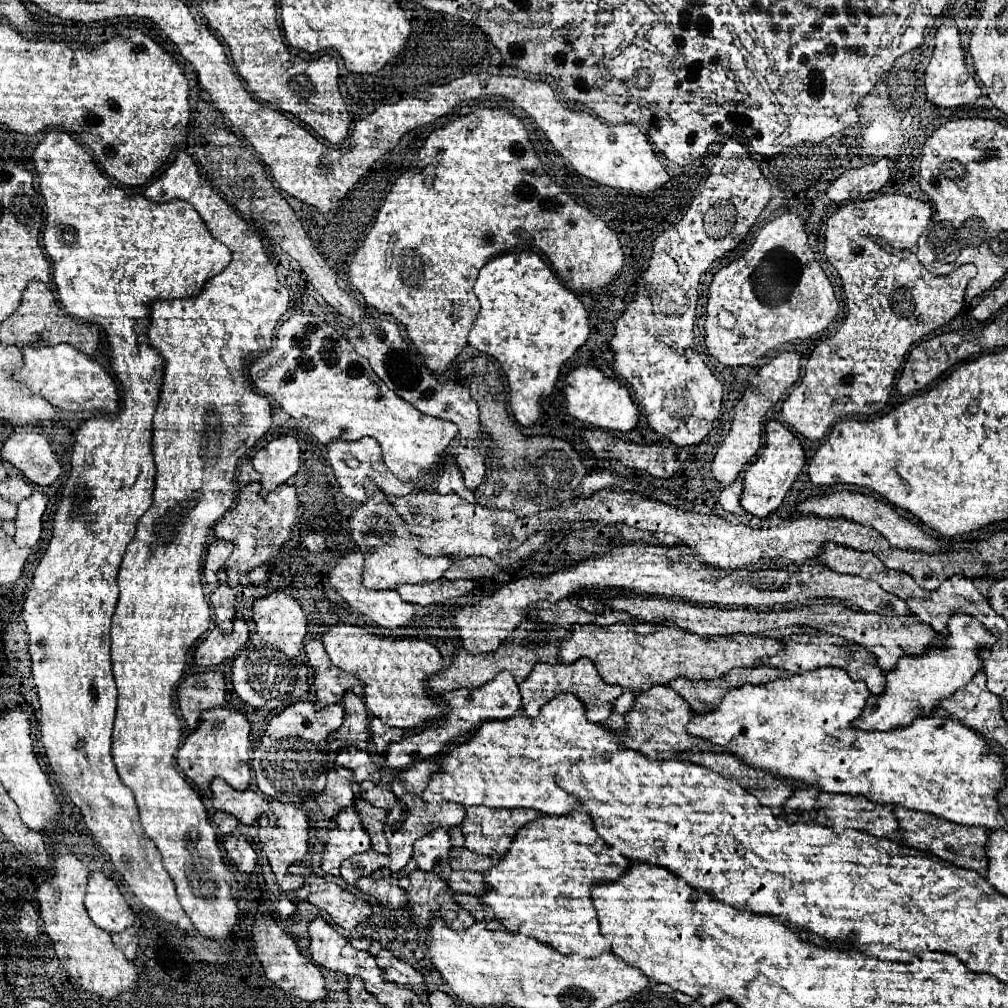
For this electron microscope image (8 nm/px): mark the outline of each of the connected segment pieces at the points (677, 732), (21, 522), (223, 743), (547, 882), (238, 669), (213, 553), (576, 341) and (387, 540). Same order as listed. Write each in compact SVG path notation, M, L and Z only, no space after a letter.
M653 686L653 690L635 692L633 706L625 714L625 722L627 722L625 736L623 736L627 738L625 746L641 752L651 760L671 760L671 758L677 760L685 750L693 746L701 750L715 748L711 742L687 734L685 726L691 718L693 718L693 712L687 706L687 702L683 702L683 698L679 698L679 694L675 694L675 690L671 690L669 686Z
M35 490L27 500L19 502L17 518L15 518L15 544L17 546L35 546L41 536L41 516L47 506L47 494Z
M218 707L202 712L200 725L193 734L187 736L185 744L177 752L177 764L187 778L191 778L197 788L209 798L209 782L215 776L221 776L231 788L247 790L251 782L251 766L249 766L249 722L240 711Z
M575 808L571 814L559 818L541 816L539 820L529 822L527 826L517 830L509 852L501 858L497 866L489 868L483 874L485 892L481 894L479 900L485 912L493 920L501 922L505 932L525 934L559 950L561 954L579 954L579 956L595 958L609 950L609 942L599 932L599 922L591 900L591 886L597 882L617 880L619 874L625 874L627 864L629 860L623 854L605 846L605 842L595 832L593 822L589 814L585 814L585 810Z
M273 592L255 600L251 622L253 630L247 646L237 654L231 666L233 688L239 698L253 708L283 710L309 692L309 666L303 652L307 618L293 596Z
M215 540L213 544L209 544L207 548L207 556L205 556L205 570L207 572L217 572L223 568L223 564L227 562L227 558L233 552L233 544L231 542L223 542L223 540Z
M515 250L489 260L479 272L479 278L475 282L475 294L479 298L481 310L469 332L469 346L499 360L511 388L511 412L521 426L529 428L539 420L539 402L553 392L563 362L569 360L585 344L589 336L591 328L587 310L583 308L581 300L559 282L559 278L545 264L545 260L539 254L527 250Z
M375 488L367 498L371 500L367 500L365 506L361 506L361 510L353 512L351 516L353 542L365 556L363 584L373 590L393 590L397 584L423 584L439 580L453 560L447 556L423 556L419 550L415 550L415 542L419 538L407 530L407 524L397 516L395 508L387 502L379 488Z

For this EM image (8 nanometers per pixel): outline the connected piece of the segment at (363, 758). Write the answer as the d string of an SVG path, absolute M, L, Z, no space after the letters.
M353 746L349 748L343 748L339 754L337 754L337 760L335 760L339 766L345 766L349 768L353 774L355 774L355 780L361 784L363 780L371 780L375 784L379 784L381 780L381 772L377 768L377 764L373 762L373 756L365 750L357 750Z

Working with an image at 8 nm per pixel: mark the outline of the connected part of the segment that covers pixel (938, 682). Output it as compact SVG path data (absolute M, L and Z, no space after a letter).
M957 610L947 622L947 636L939 636L933 644L927 646L927 652L921 656L903 656L897 666L887 672L887 686L883 694L871 694L865 702L863 714L853 722L859 730L895 730L909 726L919 716L931 716L943 698L955 694L957 688L965 686L979 670L983 662L979 650L989 646L991 632L979 624L977 618Z

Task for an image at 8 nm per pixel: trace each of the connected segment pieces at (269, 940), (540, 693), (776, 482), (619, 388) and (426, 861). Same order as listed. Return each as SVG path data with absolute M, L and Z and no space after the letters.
M265 914L257 916L257 920L253 924L253 942L255 942L255 954L261 960L265 972L267 972L267 978L275 980L275 986L281 986L285 992L289 992L301 1000L309 1000L309 1002L325 998L327 990L325 990L325 978L323 978L321 970L299 952L295 940L291 936L287 936L273 922L271 916L265 916Z
M581 658L569 666L565 666L565 664L535 664L529 678L521 682L521 698L523 698L521 708L523 708L525 716L537 716L539 708L543 704L547 704L549 700L553 700L555 696L573 694L583 702L583 706L587 710L587 720L603 722L613 712L611 704L615 698L615 688L617 686L609 686L599 678L599 674L589 658Z
M767 422L765 424L767 440L765 448L761 450L759 458L747 468L745 478L743 478L743 494L741 494L741 506L745 512L757 516L757 518L767 518L785 498L787 490L799 476L805 464L805 454L799 444L799 440L781 424L781 422Z
M579 366L565 378L565 400L567 412L587 424L597 428L605 428L609 432L629 432L639 426L641 412L637 404L631 400L629 390L615 378L605 376L595 366Z
M435 828L427 836L419 838L413 846L413 858L423 872L443 874L449 870L449 834L445 828Z

